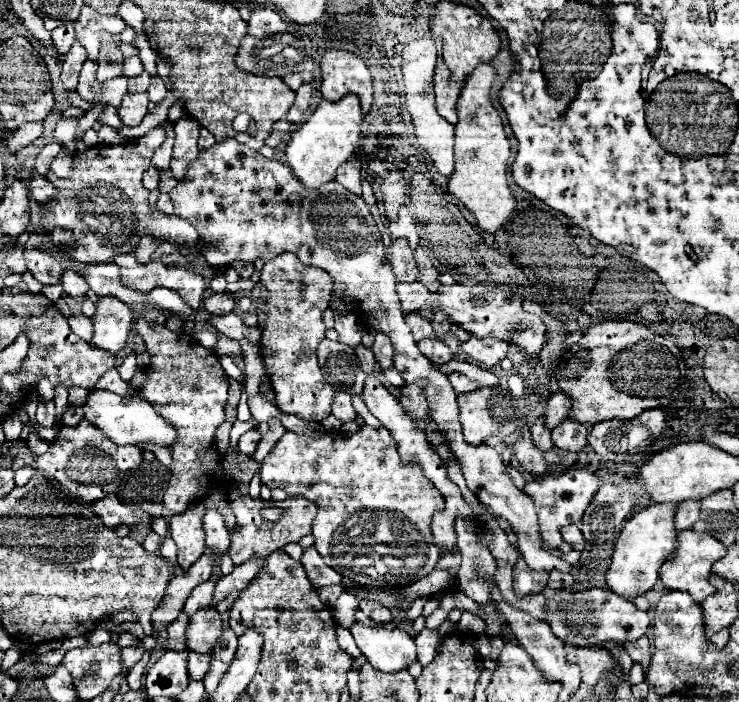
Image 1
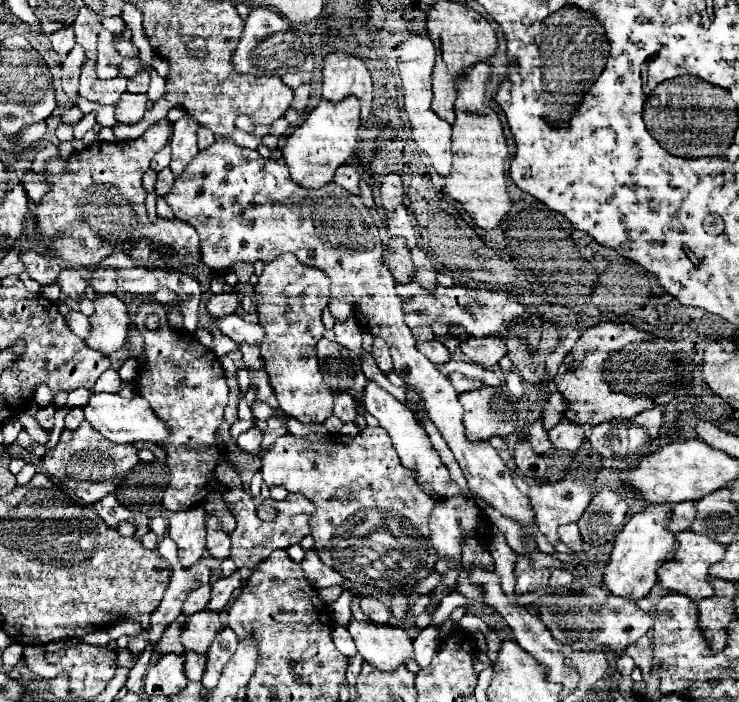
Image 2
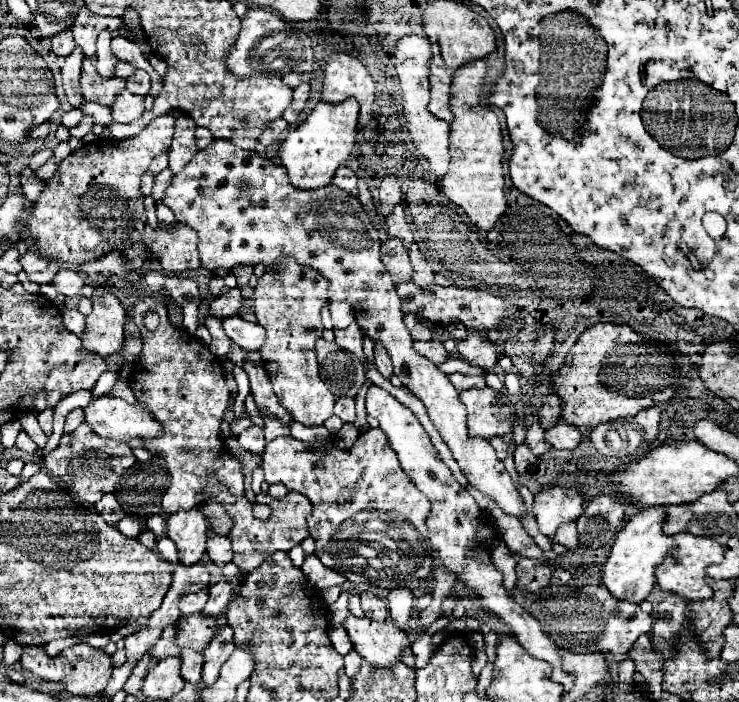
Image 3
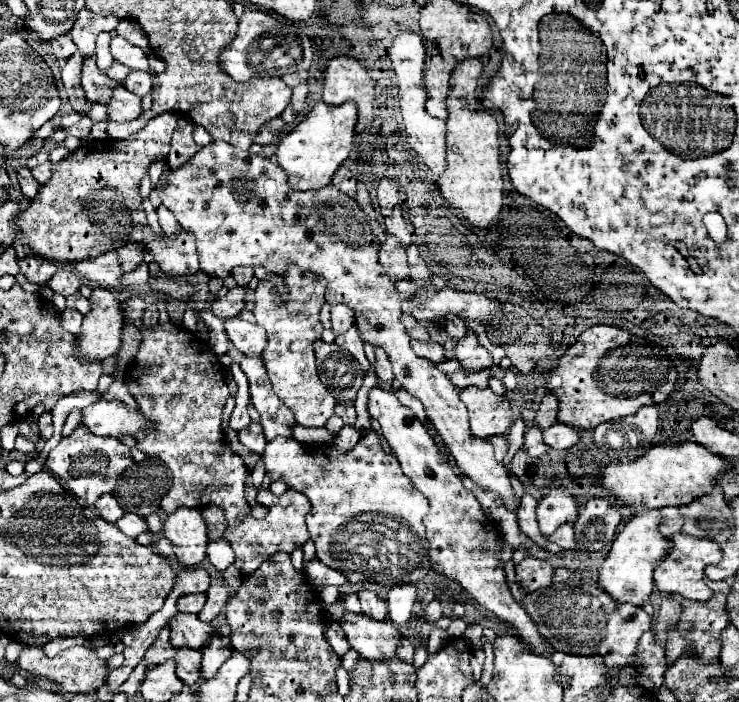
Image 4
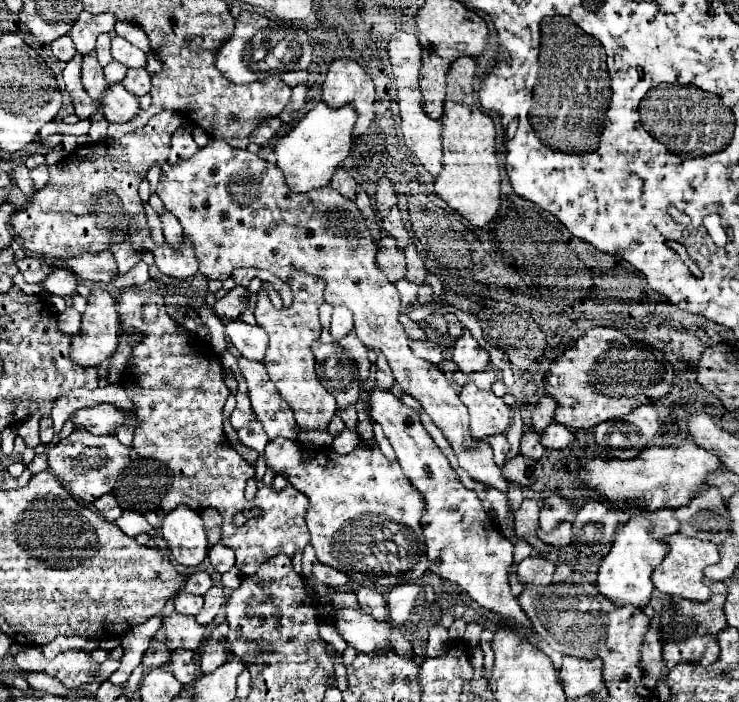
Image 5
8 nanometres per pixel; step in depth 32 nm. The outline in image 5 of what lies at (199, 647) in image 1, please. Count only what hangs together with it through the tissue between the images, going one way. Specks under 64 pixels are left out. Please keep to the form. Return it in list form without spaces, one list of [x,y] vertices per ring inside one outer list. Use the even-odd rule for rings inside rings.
[[[170,612],[168,616],[164,616],[162,622],[166,628],[166,646],[170,650],[176,648],[196,650],[210,630],[210,626],[196,624],[194,616],[182,616],[178,612]]]

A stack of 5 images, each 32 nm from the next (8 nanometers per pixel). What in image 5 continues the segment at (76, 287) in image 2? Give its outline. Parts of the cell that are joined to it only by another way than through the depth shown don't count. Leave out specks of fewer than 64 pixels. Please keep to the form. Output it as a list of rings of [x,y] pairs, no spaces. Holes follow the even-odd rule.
[[[56,268],[44,282],[42,282],[42,288],[48,292],[48,294],[54,294],[54,296],[72,296],[76,292],[76,286],[78,286],[78,278],[72,274],[72,272],[66,272],[64,268]]]

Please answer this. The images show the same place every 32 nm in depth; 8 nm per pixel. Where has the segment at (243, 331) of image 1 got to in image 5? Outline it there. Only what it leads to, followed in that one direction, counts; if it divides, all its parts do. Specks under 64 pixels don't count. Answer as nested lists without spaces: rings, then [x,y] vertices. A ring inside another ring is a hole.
[[[232,320],[226,322],[226,334],[244,358],[262,362],[268,346],[268,334],[264,328],[250,326],[240,320]]]

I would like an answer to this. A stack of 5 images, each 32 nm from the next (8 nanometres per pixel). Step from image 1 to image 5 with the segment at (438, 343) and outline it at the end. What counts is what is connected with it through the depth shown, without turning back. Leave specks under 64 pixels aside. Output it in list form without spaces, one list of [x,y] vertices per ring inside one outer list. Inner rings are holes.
[[[410,340],[410,348],[412,348],[412,352],[414,352],[418,358],[430,360],[432,364],[438,364],[438,362],[444,360],[444,358],[442,358],[442,350],[440,350],[434,342],[430,342],[430,340],[424,340],[424,342]]]

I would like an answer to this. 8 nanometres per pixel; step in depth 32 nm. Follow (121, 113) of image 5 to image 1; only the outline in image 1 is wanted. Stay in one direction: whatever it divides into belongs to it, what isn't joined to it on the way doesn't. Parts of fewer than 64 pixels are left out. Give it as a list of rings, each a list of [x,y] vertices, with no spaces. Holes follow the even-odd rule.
[[[124,94],[122,104],[118,106],[118,116],[126,126],[136,126],[148,112],[148,96],[146,94]]]

